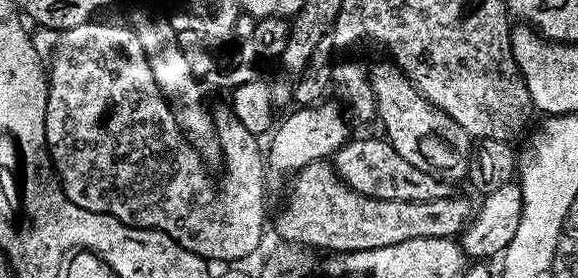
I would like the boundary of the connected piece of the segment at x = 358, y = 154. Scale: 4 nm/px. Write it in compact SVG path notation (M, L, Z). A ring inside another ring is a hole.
M385 137L379 139L351 138L344 146L335 151L332 156L332 166L352 189L361 195L387 199L388 201L408 201L409 203L431 203L433 199L448 197L452 187L445 179L437 179L424 169L416 169L409 161L404 161L400 153Z

